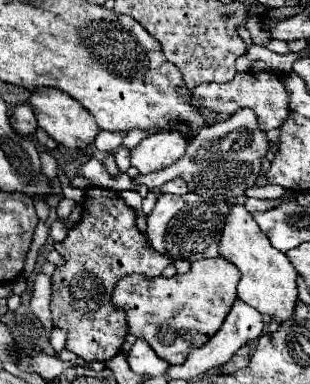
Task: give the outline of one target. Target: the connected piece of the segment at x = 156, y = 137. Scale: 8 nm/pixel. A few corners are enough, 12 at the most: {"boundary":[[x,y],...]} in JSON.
{"boundary":[[165,130],[131,150],[141,174],[163,170],[187,150],[189,138]]}

